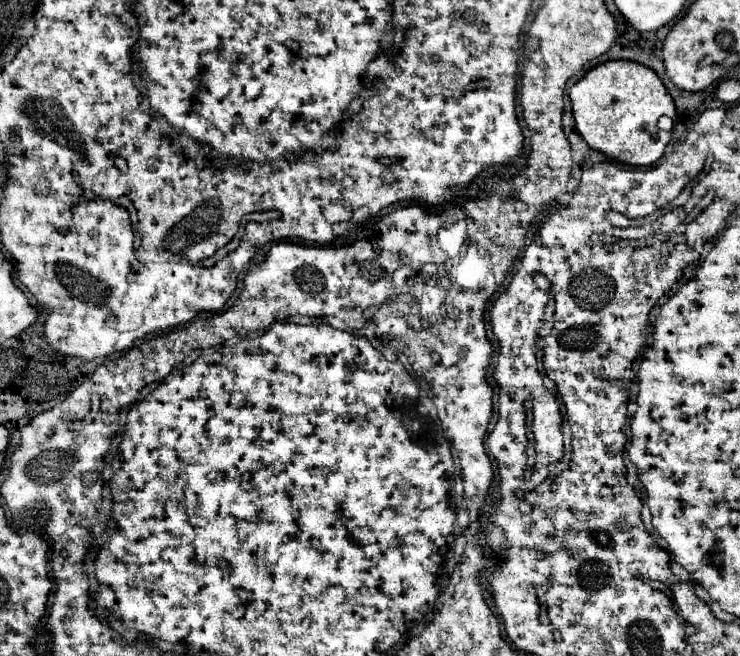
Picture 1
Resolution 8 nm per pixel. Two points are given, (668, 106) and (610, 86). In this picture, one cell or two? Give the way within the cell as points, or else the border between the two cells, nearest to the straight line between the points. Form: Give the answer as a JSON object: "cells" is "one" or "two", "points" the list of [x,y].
{"cells":"one","points":[[633,104]]}

